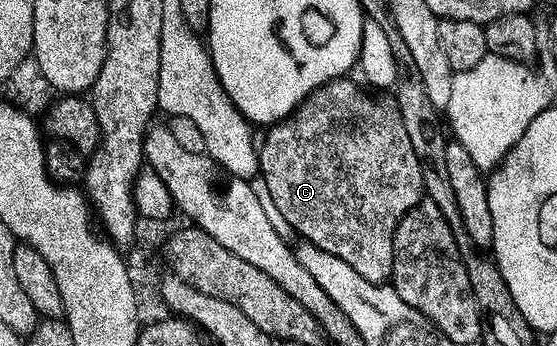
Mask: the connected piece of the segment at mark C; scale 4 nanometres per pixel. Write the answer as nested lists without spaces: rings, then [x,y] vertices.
[[[338,79],[329,81],[326,85],[320,85],[318,89],[305,96],[304,101],[285,118],[278,121],[276,125],[268,126],[265,142],[259,145],[259,175],[267,181],[268,200],[272,208],[277,208],[276,216],[286,221],[297,233],[302,233],[304,240],[310,245],[317,245],[323,251],[343,259],[343,263],[355,267],[363,279],[385,283],[393,275],[393,236],[397,230],[397,224],[423,199],[425,193],[423,175],[420,171],[419,158],[415,155],[414,148],[411,147],[410,136],[407,135],[406,124],[403,123],[403,115],[397,106],[397,101],[393,95],[385,91],[370,91],[368,88],[360,89],[355,82],[350,79]]]

